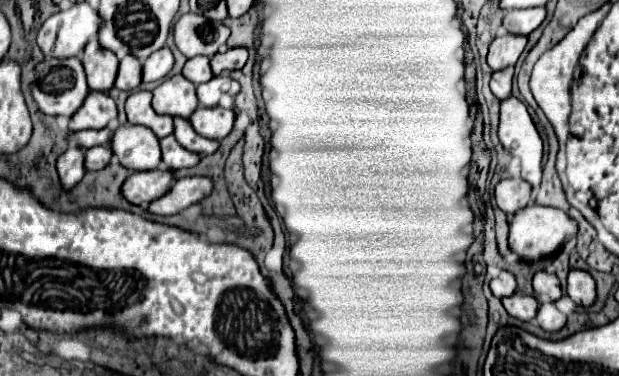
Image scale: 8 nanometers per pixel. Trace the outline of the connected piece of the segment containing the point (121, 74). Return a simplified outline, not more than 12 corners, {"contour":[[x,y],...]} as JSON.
{"contour":[[124,57],[114,87],[134,91],[142,83],[142,63]]}

